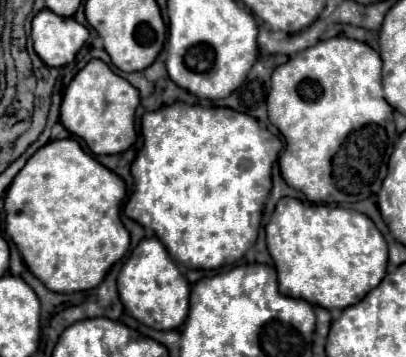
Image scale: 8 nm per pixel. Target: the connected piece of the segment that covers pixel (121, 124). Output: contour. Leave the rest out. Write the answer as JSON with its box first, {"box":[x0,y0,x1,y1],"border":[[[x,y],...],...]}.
{"box":[61,60,139,154],"border":[[[91,60],[67,86],[61,104],[61,124],[75,136],[83,138],[93,154],[121,154],[129,150],[137,138],[135,110],[139,92],[105,62]]]}

